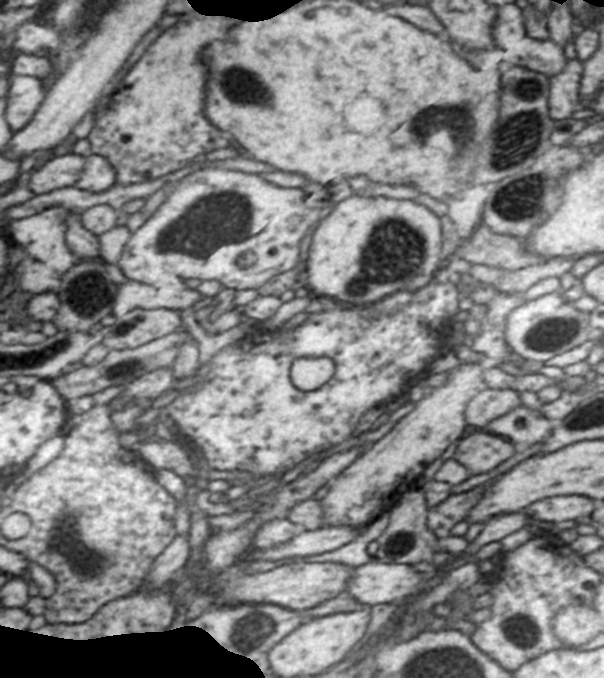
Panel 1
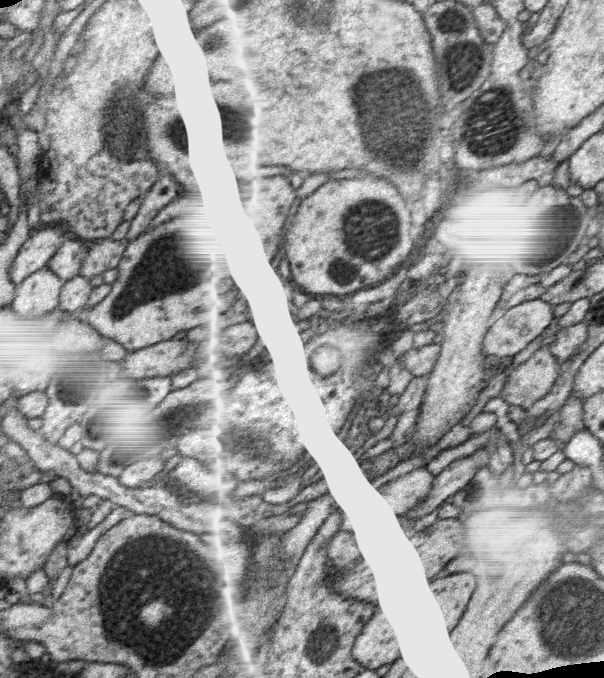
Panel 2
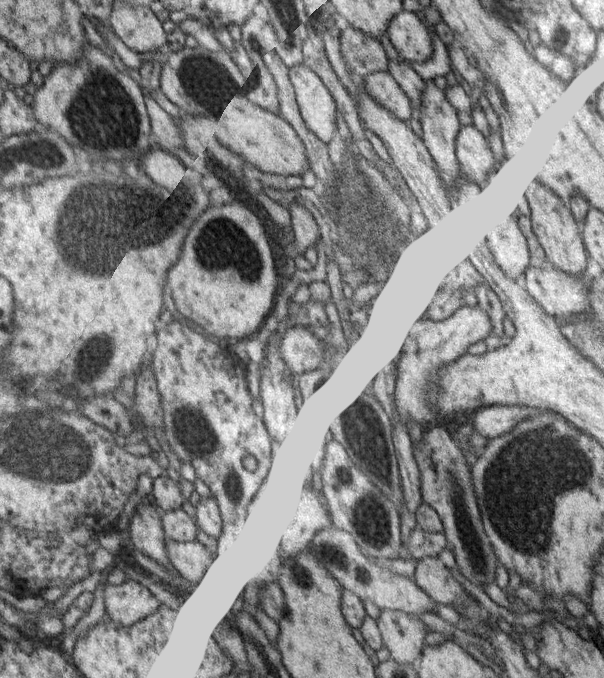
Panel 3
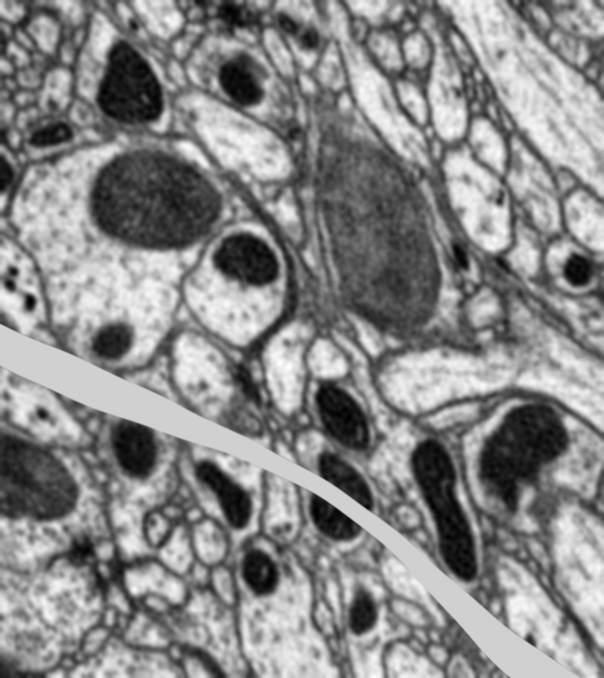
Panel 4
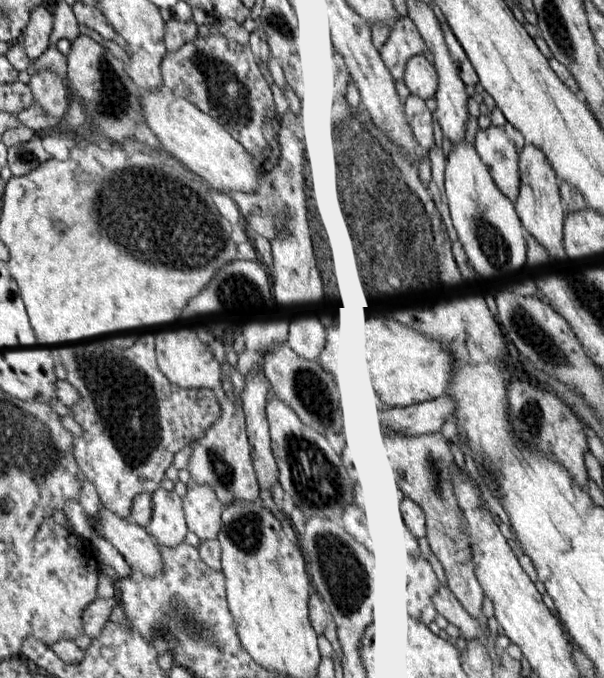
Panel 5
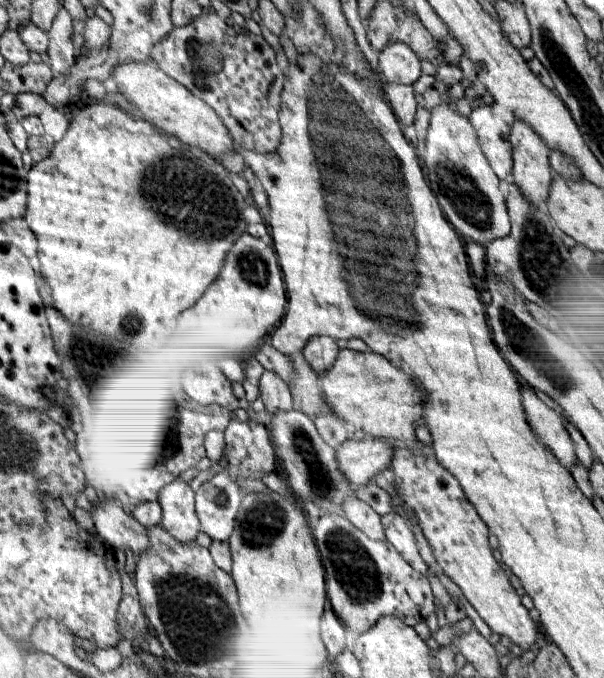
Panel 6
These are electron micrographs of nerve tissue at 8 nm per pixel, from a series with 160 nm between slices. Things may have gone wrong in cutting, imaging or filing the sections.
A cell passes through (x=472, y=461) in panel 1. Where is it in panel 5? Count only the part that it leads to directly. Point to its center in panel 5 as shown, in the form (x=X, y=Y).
(x=421, y=122)

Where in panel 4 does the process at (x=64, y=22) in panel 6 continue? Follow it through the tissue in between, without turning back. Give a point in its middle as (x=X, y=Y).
(x=58, y=90)

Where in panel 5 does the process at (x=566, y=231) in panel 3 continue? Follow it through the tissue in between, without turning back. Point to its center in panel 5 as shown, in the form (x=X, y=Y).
(x=540, y=206)

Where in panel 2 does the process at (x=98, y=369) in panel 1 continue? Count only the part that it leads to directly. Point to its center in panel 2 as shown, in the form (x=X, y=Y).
(x=191, y=408)

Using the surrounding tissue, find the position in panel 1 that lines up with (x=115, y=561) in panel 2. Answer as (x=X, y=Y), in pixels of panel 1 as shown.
(x=81, y=470)

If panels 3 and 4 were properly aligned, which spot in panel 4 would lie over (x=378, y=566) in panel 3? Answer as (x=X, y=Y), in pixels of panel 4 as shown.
(x=344, y=567)

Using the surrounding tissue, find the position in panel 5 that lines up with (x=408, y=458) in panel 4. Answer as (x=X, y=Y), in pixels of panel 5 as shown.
(x=412, y=447)

